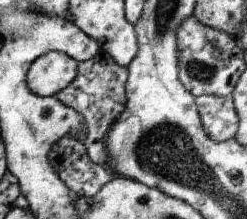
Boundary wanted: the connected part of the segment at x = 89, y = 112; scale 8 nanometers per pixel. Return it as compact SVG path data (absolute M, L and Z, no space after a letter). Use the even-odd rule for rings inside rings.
M101 50L97 57L85 62L78 62L77 78L65 90L61 90L56 97L83 114L88 130L85 138L85 146L91 160L97 164L109 163L109 152L105 144L105 136L111 130L111 126L125 112L128 96L127 81L129 78L128 67L121 66L106 50Z

